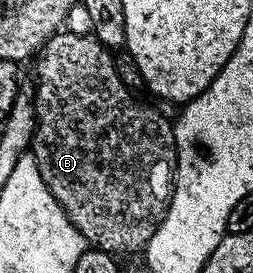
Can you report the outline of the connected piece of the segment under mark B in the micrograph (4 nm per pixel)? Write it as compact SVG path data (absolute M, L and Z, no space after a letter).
M60 30L51 36L43 44L38 52L39 64L35 67L35 75L39 78L39 84L33 90L35 100L35 133L31 136L30 154L37 161L37 169L45 181L45 185L53 193L53 197L63 207L63 212L69 217L69 221L77 228L80 235L87 240L92 248L106 251L108 253L120 253L119 251L139 251L146 248L147 243L157 233L161 221L171 204L171 192L175 182L175 164L177 156L175 153L175 129L170 118L161 114L158 106L146 107L134 99L132 88L117 77L117 69L112 52L103 46L101 41L95 39L94 34L78 35L75 31Z

